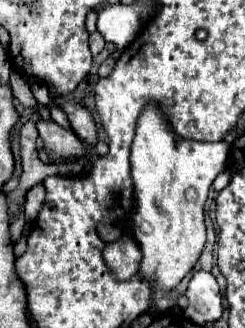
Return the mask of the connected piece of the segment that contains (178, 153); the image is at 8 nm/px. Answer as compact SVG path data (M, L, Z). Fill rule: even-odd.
M145 108L137 122L137 134L131 148L131 176L135 182L135 208L133 208L133 236L143 252L139 274L155 290L171 292L195 266L203 246L205 246L205 222L203 206L207 192L219 172L227 168L229 144L227 142L193 142L181 140L165 122L165 116L153 108Z

